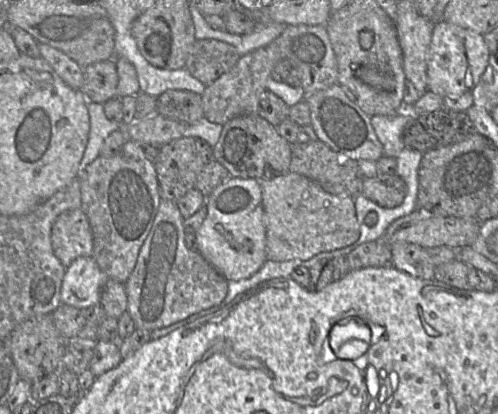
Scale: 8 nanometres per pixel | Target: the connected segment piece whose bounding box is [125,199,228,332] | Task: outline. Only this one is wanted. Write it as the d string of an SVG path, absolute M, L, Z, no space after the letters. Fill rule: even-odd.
M161 199L136 265L125 282L127 312L138 329L151 332L170 326L220 304L227 295L228 281L197 250L186 247L183 221L177 204Z

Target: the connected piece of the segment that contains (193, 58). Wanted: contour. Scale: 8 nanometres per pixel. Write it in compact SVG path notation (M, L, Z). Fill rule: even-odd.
M215 39L196 40L188 54L185 69L205 86L209 86L238 62L237 49Z

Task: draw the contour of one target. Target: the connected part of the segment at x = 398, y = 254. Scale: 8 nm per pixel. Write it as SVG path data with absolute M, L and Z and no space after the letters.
M397 243L390 247L393 266L414 278L433 279L435 264L427 250L413 243Z

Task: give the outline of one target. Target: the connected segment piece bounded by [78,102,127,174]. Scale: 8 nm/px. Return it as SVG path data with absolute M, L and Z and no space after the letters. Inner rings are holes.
M88 102L87 110L89 115L88 143L78 166L78 174L99 157L105 139L113 131L120 131L125 141L127 138L127 126L110 122L104 114L103 104Z

